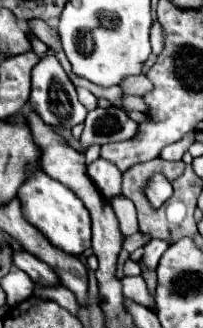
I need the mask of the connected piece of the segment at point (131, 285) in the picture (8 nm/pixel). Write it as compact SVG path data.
M141 275L139 277L123 277L121 283L123 283L123 295L125 295L125 299L135 301L135 303L147 307L147 309L155 307L155 299L149 295L147 285L145 285Z

